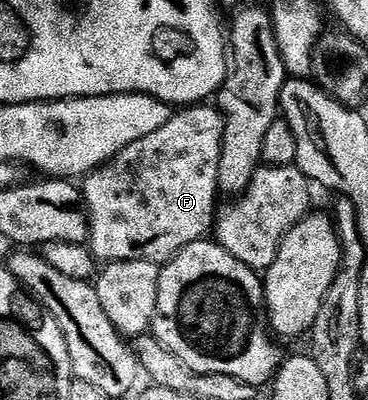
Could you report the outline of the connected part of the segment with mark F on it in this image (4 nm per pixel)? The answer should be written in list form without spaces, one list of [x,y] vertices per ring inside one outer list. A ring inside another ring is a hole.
[[[186,106],[175,111],[160,130],[124,146],[106,164],[101,164],[81,181],[82,198],[90,213],[88,247],[99,261],[147,260],[161,265],[184,246],[203,239],[216,219],[214,196],[219,195],[218,167],[224,138],[222,113],[214,106]]]

